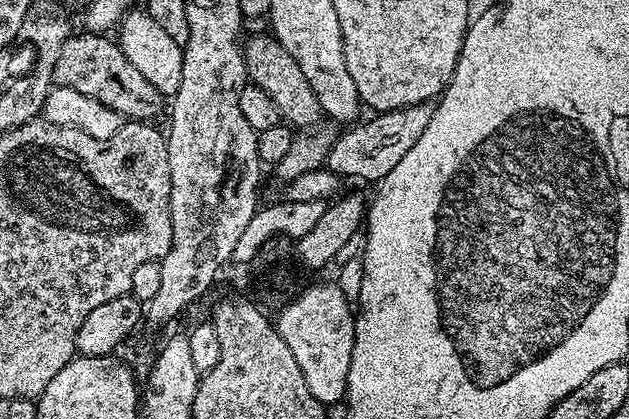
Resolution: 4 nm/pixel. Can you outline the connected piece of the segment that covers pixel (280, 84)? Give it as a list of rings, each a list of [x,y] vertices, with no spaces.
[[[270,34],[255,35],[242,46],[245,59],[246,76],[257,87],[263,89],[279,109],[282,118],[294,128],[307,129],[314,126],[321,117],[322,110],[318,105],[318,98],[307,82],[307,77],[300,71],[299,65],[287,53],[277,39]]]

